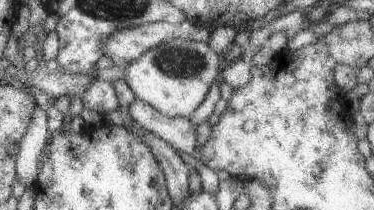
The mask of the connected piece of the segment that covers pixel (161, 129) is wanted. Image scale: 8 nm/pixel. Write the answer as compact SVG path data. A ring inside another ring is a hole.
M138 99L128 105L128 112L136 126L167 142L178 154L189 156L194 150L197 126L190 122L189 117L160 114L155 108Z

